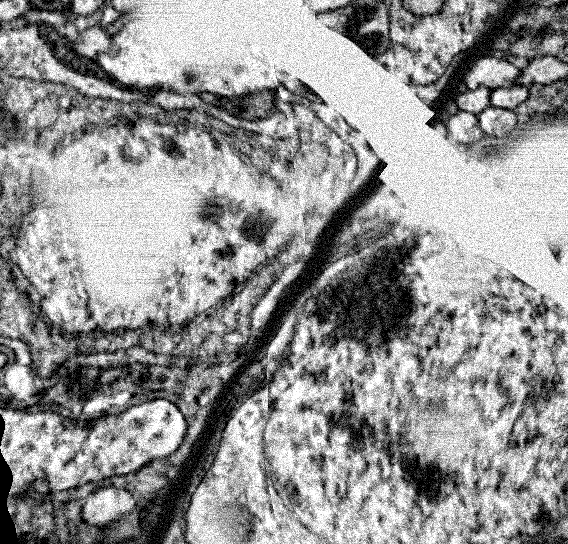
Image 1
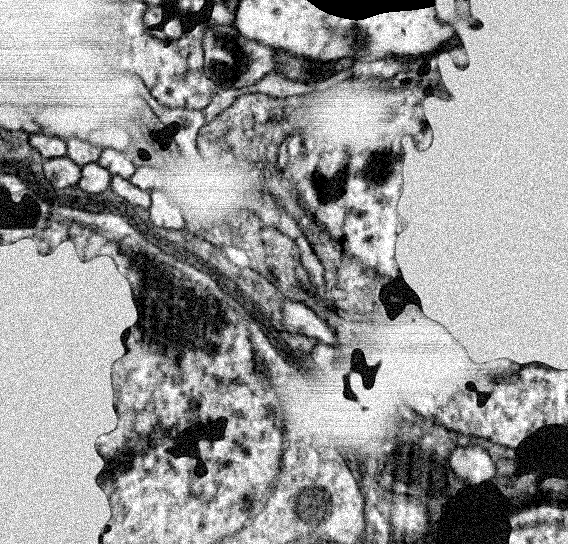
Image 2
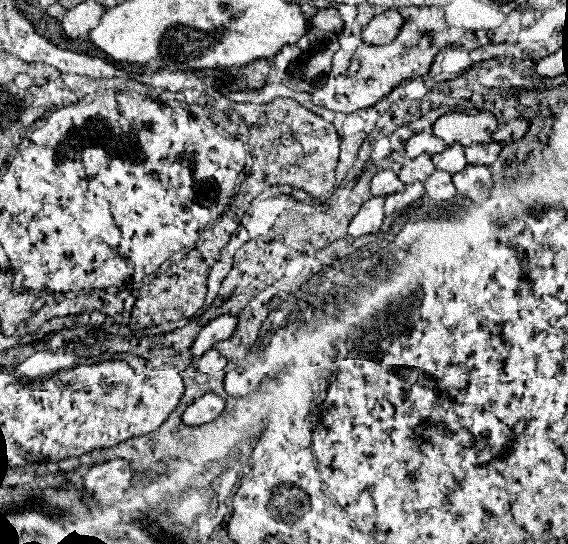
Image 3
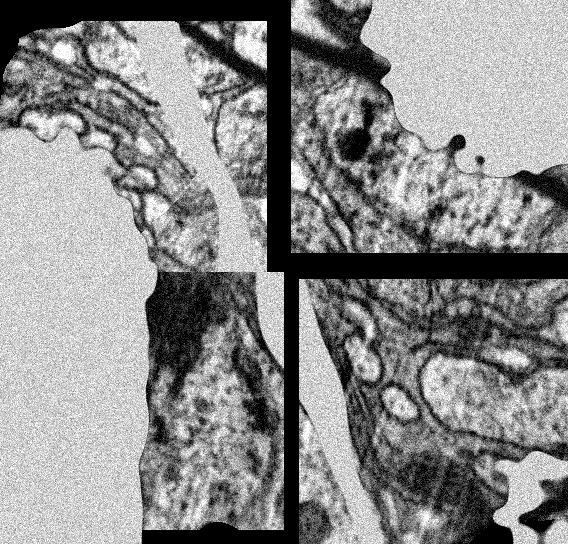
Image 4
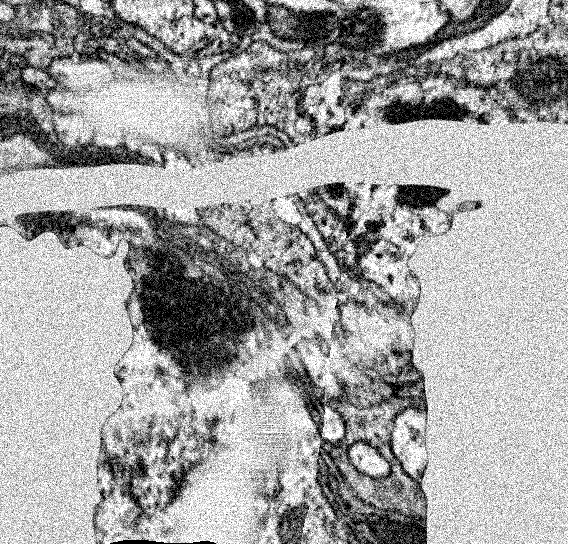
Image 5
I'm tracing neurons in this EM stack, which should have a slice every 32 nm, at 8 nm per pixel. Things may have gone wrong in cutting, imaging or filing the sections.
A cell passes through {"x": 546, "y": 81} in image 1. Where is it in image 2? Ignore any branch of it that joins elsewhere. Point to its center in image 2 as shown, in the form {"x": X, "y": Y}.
{"x": 11, "y": 118}

